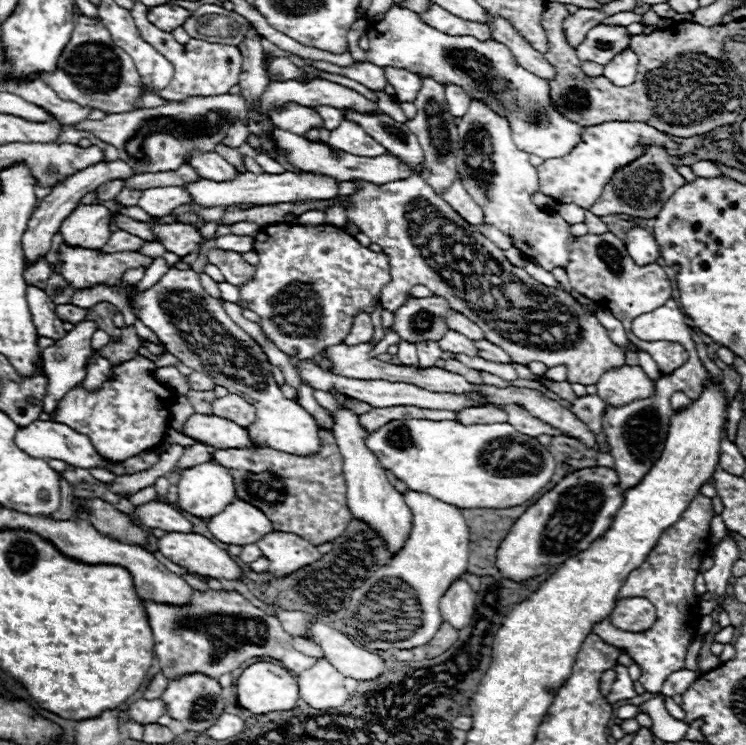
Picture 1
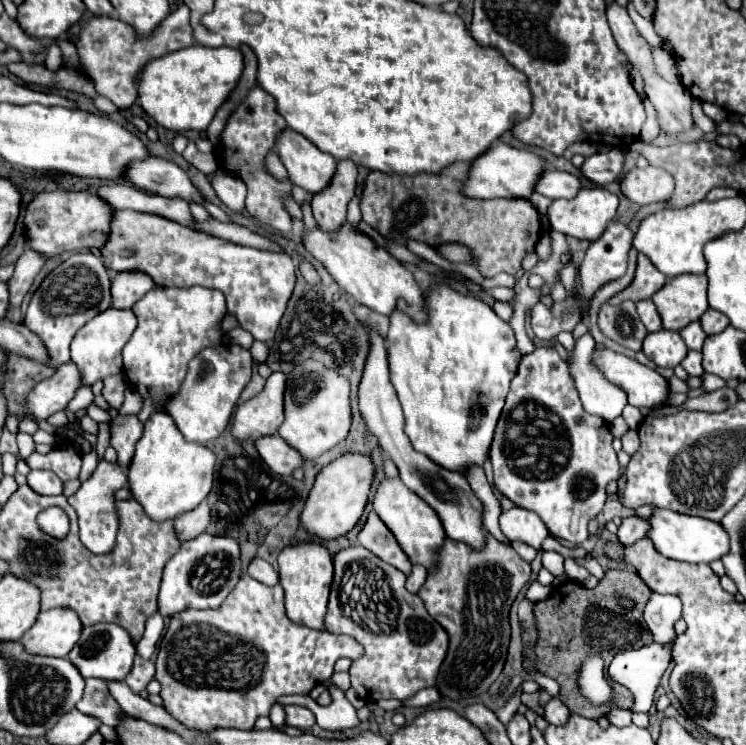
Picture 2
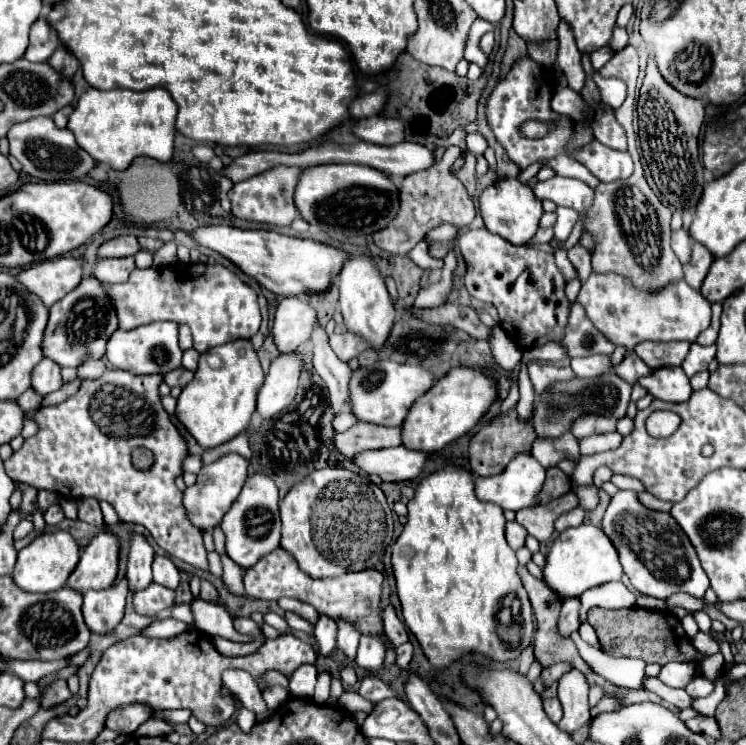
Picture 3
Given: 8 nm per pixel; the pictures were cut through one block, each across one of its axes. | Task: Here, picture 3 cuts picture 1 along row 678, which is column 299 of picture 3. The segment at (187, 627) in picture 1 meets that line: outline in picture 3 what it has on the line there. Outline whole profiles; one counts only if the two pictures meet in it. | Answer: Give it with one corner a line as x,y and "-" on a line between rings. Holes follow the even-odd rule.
276,166
272,170
266,170
254,178
242,180
232,186
228,192
228,198
232,202
232,214
242,218
242,220
252,220
252,222
266,222
266,224
276,224
276,226
290,226
294,218
300,218
298,210
294,208
294,186
298,182
298,168
288,168
288,166

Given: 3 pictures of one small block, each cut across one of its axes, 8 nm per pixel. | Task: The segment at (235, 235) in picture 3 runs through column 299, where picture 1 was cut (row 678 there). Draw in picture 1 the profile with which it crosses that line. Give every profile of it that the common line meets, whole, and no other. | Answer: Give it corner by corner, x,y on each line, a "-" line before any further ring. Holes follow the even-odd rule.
256,662
248,666
238,682
238,704
254,714
288,710
298,700
298,682
282,666

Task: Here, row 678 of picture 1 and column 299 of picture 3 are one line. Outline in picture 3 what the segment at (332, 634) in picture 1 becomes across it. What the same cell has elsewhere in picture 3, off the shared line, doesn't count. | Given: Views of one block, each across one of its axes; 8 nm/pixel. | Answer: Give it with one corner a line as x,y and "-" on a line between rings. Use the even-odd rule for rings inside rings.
282,354
270,364
262,388
258,388
256,412
260,418
268,420
276,416
294,400
302,360
304,360
302,354

